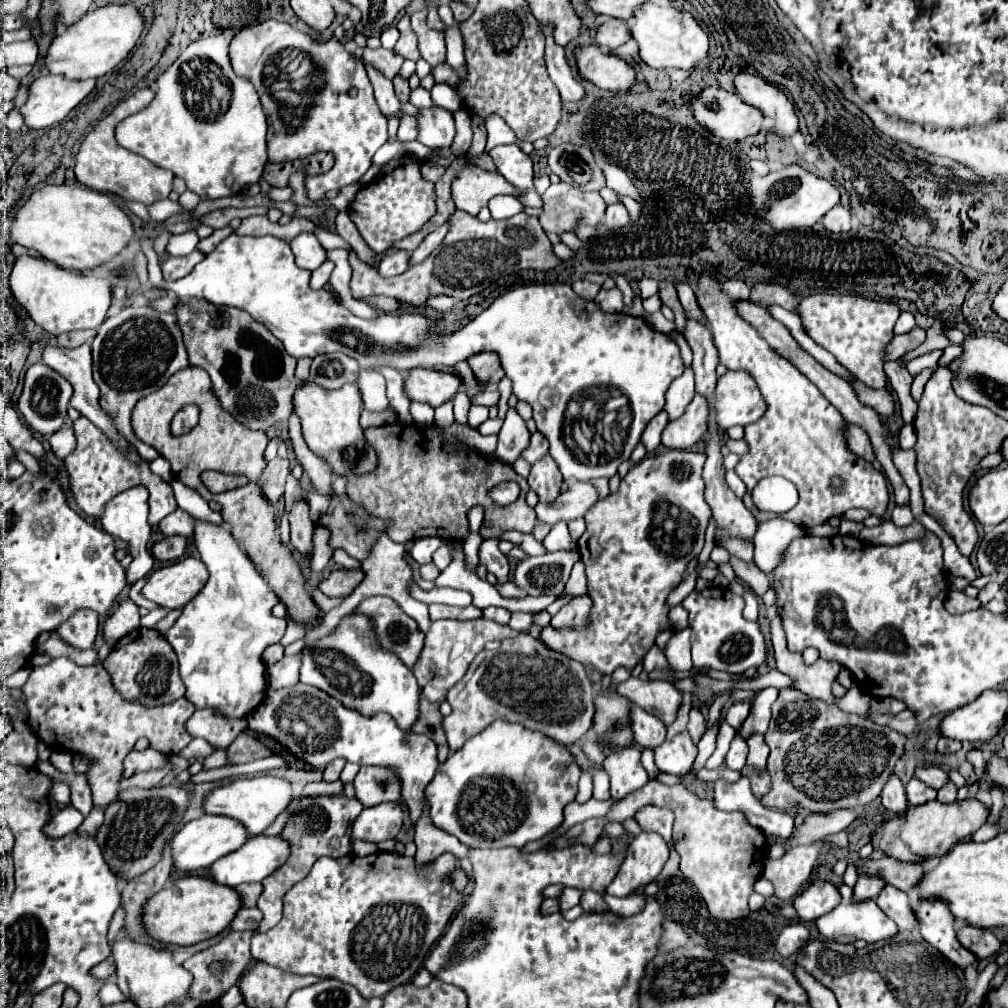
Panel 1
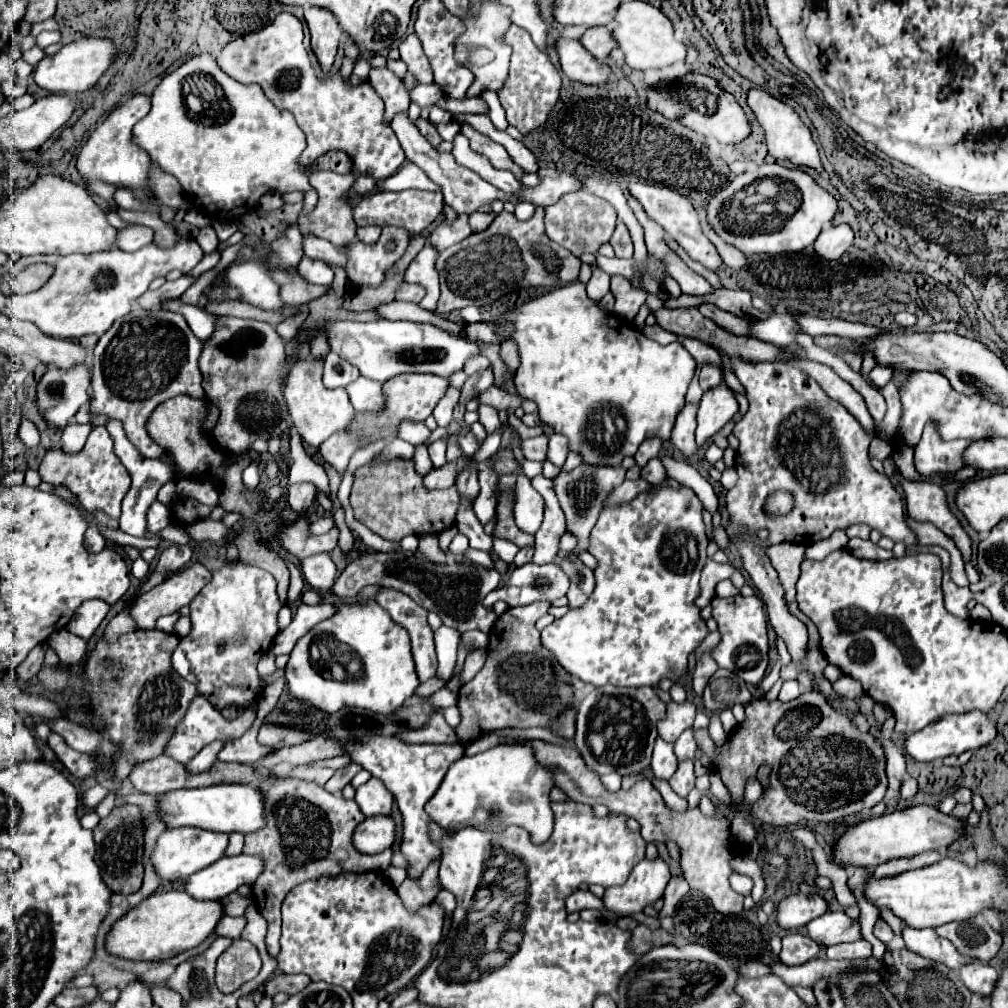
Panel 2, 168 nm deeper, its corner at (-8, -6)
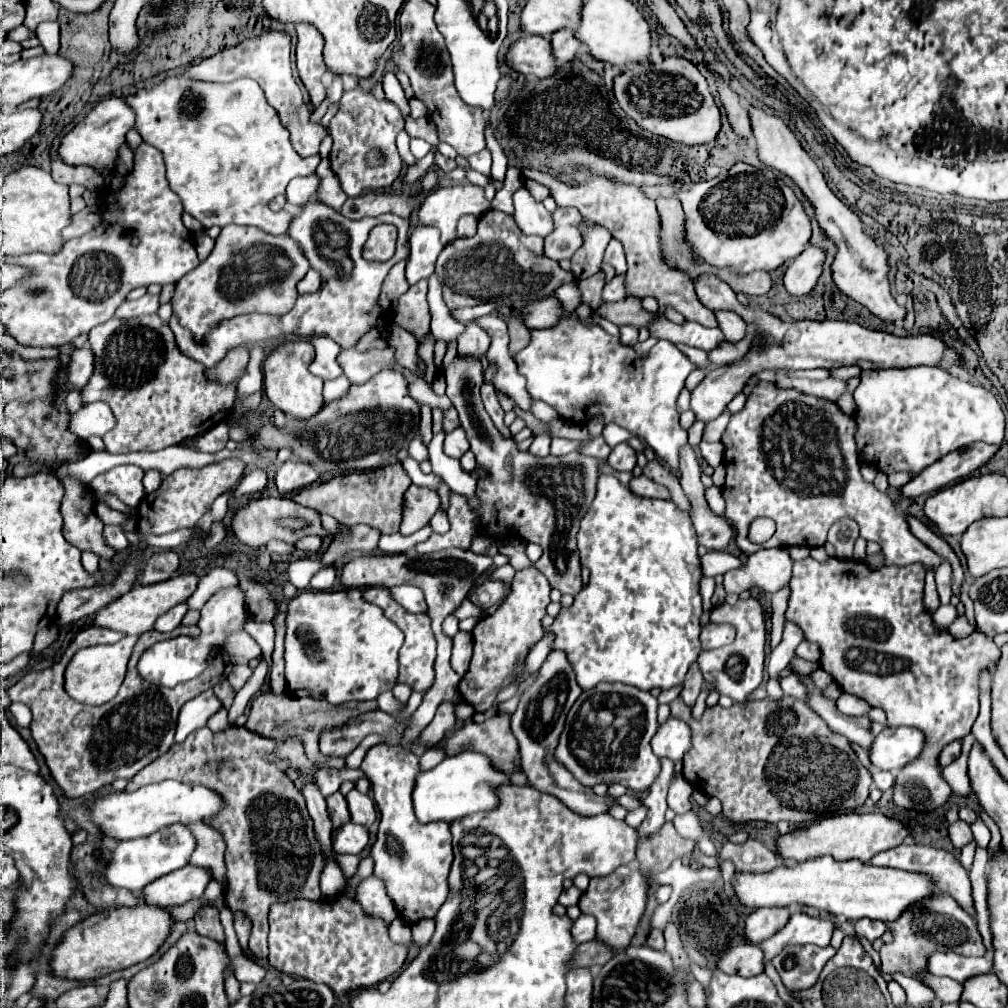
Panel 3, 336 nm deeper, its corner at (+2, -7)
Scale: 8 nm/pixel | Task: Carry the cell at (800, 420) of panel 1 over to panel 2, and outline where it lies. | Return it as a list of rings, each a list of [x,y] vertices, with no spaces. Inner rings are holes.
[[[736,359],[734,373],[746,391],[750,407],[744,419],[732,431],[740,439],[734,463],[740,479],[736,487],[726,495],[732,521],[744,523],[752,531],[768,529],[770,545],[784,541],[804,545],[816,543],[830,537],[832,531],[846,529],[854,523],[866,523],[896,543],[906,541],[906,547],[916,543],[914,533],[906,525],[906,511],[900,493],[894,489],[892,481],[886,475],[880,475],[870,465],[868,445],[872,439],[838,401],[830,399],[810,375],[788,363],[748,363]],[[776,489],[788,489],[796,497],[794,509],[784,517],[768,517],[762,511],[766,497]]]

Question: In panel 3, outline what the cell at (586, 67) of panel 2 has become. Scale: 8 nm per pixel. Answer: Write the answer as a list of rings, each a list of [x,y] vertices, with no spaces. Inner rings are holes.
[[[522,36],[512,42],[506,52],[506,64],[524,76],[548,78],[556,72],[550,40],[544,36]]]

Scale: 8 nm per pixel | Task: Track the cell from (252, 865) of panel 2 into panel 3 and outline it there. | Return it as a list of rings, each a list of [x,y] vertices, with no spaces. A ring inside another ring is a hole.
[[[188,864],[186,868],[178,868],[146,884],[146,888],[142,888],[142,894],[138,894],[138,900],[162,908],[180,906],[190,900],[202,898],[208,882],[210,882],[210,874],[206,872],[206,868],[196,868]]]

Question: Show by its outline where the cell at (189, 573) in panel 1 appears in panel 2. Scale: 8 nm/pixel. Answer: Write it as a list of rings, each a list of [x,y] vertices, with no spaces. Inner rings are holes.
[[[194,563],[178,573],[172,573],[152,591],[142,593],[134,601],[132,605],[134,621],[138,623],[140,629],[152,629],[158,617],[176,613],[182,607],[190,605],[192,599],[204,589],[204,585],[210,583],[210,579],[212,573],[200,563]]]

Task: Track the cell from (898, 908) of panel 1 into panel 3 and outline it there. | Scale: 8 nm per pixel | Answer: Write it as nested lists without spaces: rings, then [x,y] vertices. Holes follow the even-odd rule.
[[[936,952],[928,960],[928,968],[934,976],[948,976],[962,984],[972,976],[988,974],[992,970],[992,962],[986,958],[966,958],[948,952]]]

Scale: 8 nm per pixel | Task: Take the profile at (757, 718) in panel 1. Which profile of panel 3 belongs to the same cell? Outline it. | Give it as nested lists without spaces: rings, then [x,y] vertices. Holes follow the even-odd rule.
[[[790,674],[790,676],[786,676],[786,678],[782,678],[782,680],[780,680],[780,686],[782,686],[784,694],[788,694],[788,696],[792,696],[792,698],[800,698],[800,700],[808,702],[808,700],[806,700],[806,684],[802,684],[802,678],[798,678],[798,676]]]

